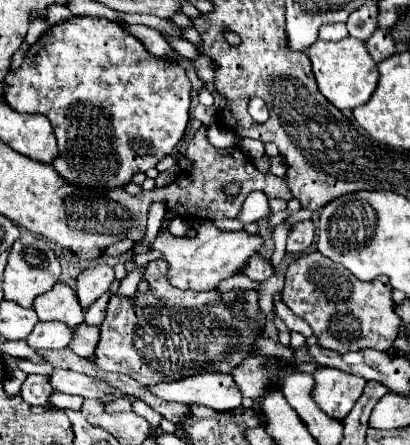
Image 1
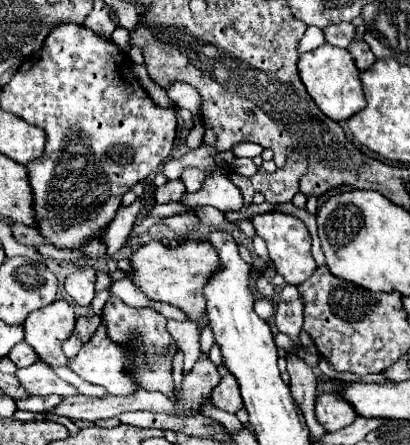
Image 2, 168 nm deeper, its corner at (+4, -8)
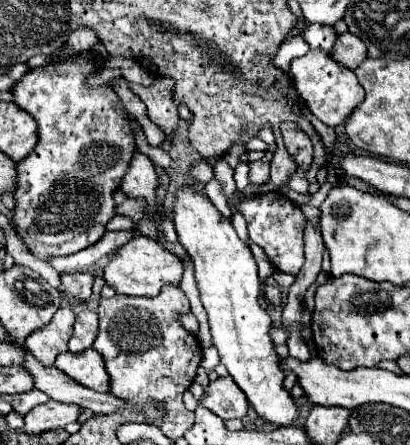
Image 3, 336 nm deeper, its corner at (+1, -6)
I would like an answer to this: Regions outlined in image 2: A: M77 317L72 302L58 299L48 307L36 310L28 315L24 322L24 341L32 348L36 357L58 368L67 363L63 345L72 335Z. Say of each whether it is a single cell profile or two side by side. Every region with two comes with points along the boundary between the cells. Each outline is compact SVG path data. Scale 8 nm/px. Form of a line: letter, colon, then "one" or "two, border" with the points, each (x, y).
A: one

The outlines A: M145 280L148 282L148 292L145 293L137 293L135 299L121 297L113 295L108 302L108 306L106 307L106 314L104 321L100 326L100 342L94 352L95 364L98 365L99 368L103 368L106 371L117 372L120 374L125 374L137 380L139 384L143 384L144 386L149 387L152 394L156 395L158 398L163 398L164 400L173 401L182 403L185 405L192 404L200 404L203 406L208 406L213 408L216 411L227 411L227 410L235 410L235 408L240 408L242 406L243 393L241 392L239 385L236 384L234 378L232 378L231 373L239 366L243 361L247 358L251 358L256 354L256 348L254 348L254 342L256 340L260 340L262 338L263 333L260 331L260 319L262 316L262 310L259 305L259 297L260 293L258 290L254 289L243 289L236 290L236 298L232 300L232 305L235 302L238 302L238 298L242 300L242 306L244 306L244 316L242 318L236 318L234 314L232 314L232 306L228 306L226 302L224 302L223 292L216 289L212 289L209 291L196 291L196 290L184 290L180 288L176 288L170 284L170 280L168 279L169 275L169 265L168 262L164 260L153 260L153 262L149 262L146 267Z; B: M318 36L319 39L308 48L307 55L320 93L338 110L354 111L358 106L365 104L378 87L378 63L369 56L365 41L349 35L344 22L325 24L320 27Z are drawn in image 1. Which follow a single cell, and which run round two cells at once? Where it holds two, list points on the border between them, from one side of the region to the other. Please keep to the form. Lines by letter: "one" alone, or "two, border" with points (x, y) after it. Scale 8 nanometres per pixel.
A: two, border (230, 374), (220, 371), (201, 371), (186, 378), (163, 381), (149, 387)
B: two, border (349, 35), (335, 41), (319, 39)

